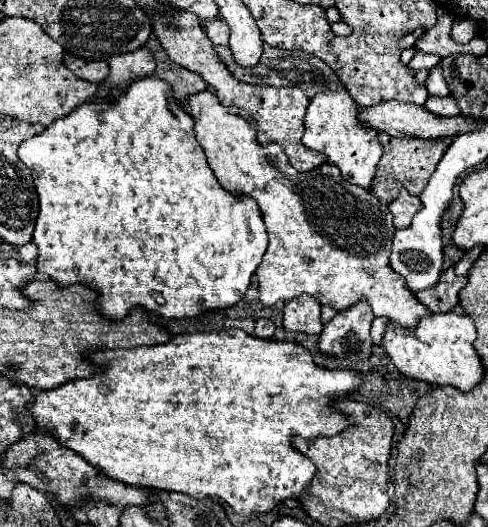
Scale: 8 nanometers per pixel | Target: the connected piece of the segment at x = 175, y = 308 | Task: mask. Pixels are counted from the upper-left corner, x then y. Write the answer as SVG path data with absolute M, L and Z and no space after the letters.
M147 76L137 82L131 82L119 96L115 96L115 100L93 98L89 102L83 102L79 104L79 108L75 108L67 116L47 126L41 134L35 134L33 138L23 140L23 146L19 146L19 158L31 170L31 176L39 194L39 208L41 208L35 224L35 232L33 232L33 242L39 248L39 256L37 256L39 272L47 274L59 286L85 284L95 288L99 292L97 308L99 312L105 312L105 316L111 320L121 320L133 306L143 306L145 310L157 312L165 318L189 318L207 310L229 308L237 304L245 296L251 276L265 254L267 230L255 198L235 196L217 182L211 166L207 164L203 148L195 140L193 126L195 124L191 114L187 114L175 100L171 84L157 76Z

